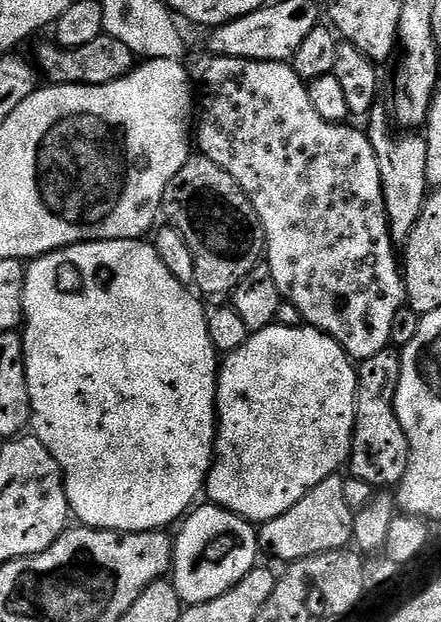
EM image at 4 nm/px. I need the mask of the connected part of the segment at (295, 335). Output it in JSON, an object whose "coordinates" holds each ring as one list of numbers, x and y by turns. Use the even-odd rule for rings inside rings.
{"coordinates":[[276,324,254,331,241,348,222,359,219,368,215,461,207,474,206,497,252,524,262,524,281,516,281,512,289,512,305,492,348,465,358,383,356,363,325,332,306,324,297,328]]}

